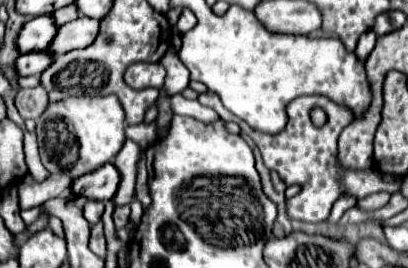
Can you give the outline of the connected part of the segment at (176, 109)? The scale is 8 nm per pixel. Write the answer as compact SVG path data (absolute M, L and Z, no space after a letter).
M180 93L171 99L171 108L174 114L193 117L206 122L206 116L202 116L202 106L198 101L186 100Z

